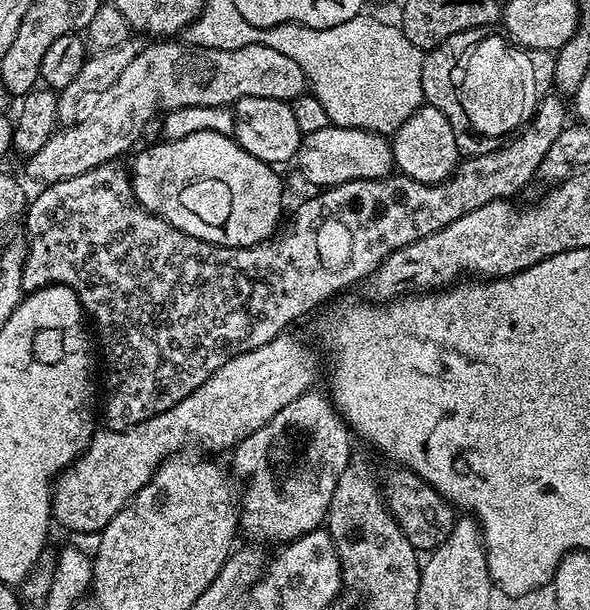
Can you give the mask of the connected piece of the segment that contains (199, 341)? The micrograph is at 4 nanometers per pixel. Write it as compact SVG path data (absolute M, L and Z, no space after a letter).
M552 94L547 96L546 99L544 96L538 102L533 118L526 122L518 134L502 143L499 149L495 149L491 153L462 158L458 162L456 171L444 183L420 183L406 175L392 173L386 175L384 179L357 179L343 184L335 184L333 187L318 190L316 193L302 198L298 202L301 204L298 205L297 212L290 217L289 224L287 224L288 219L284 224L284 227L286 226L285 232L283 232L283 227L283 230L276 237L270 237L264 243L256 243L254 247L224 247L218 243L208 243L202 239L197 239L194 235L188 235L177 227L173 227L166 219L161 219L138 203L133 192L133 181L130 172L126 168L124 171L120 167L122 164L117 161L101 164L85 173L79 173L78 176L67 177L66 180L59 180L57 183L42 186L40 188L42 191L34 199L32 196L23 216L23 231L25 227L26 233L29 234L29 243L27 242L25 264L21 270L22 292L38 291L40 287L50 287L53 283L61 283L75 292L79 297L84 314L88 318L90 315L93 318L94 325L97 326L98 336L96 335L96 338L99 340L99 351L103 356L104 426L111 431L122 431L128 427L133 427L139 421L147 421L151 417L179 405L179 401L183 401L183 397L187 397L192 391L199 389L199 385L203 385L203 381L207 381L207 377L211 377L211 373L215 373L219 369L219 365L227 365L227 361L231 361L231 357L235 357L239 353L247 353L251 349L259 349L259 345L267 345L267 341L271 341L275 336L286 334L288 327L285 326L288 323L303 318L308 311L319 306L324 299L329 298L336 291L341 291L344 287L359 282L360 279L362 281L368 280L373 272L380 267L381 262L391 253L395 253L399 249L403 249L407 245L411 245L415 241L419 241L423 237L451 225L451 221L459 221L459 217L463 217L463 213L471 213L471 209L479 209L496 199L512 200L517 197L513 195L519 194L529 182L534 182L543 157L547 157L547 149L551 149L555 137L559 137L559 133L567 126L567 119L565 119L566 100L560 94Z

